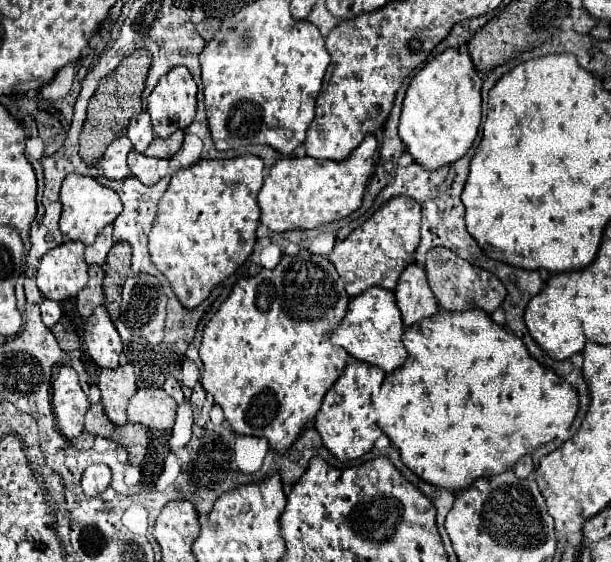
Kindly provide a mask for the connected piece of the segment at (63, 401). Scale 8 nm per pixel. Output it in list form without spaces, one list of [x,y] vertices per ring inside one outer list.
[[[63,366],[53,382],[53,408],[59,432],[69,440],[77,438],[83,432],[83,416],[89,402],[79,386],[77,372],[71,366]]]

